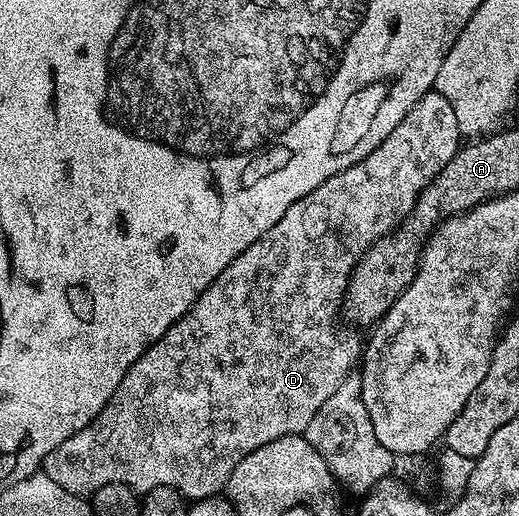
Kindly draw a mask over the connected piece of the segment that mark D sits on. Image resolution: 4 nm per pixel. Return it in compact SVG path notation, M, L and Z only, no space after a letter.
M433 88L425 96L421 96L417 104L413 104L405 120L401 120L401 124L397 124L397 128L393 128L393 132L389 132L389 136L381 140L381 144L377 144L377 148L373 148L373 152L369 152L365 160L345 168L345 172L337 172L337 176L329 176L329 180L313 188L309 196L301 196L301 200L294 202L285 212L285 216L281 216L281 220L277 220L277 224L269 228L269 232L265 232L253 244L249 244L249 248L245 248L245 252L241 252L237 260L229 263L225 272L221 272L221 276L217 276L217 280L213 280L213 284L209 284L209 288L201 292L191 310L185 312L185 316L181 316L181 320L177 320L177 324L173 324L173 328L169 328L169 332L161 336L161 340L157 340L128 368L117 392L113 392L113 396L105 404L105 408L101 408L99 415L88 426L81 428L81 432L69 436L65 444L53 448L53 452L45 456L41 467L42 473L47 474L49 480L53 480L53 484L61 484L65 492L80 496L92 496L107 484L123 482L136 492L168 486L180 490L183 497L188 500L213 498L226 491L233 468L254 449L277 437L304 435L321 404L336 392L337 386L360 365L363 357L365 342L362 337L359 339L358 329L346 328L347 330L341 331L340 334L335 334L335 317L337 319L340 317L343 293L347 290L353 268L378 238L396 229L406 218L407 213L415 206L419 193L437 177L441 168L445 168L445 164L449 164L449 160L453 160L460 145L461 135L457 128L457 116L453 113L449 100L445 100L445 96L441 96Z

